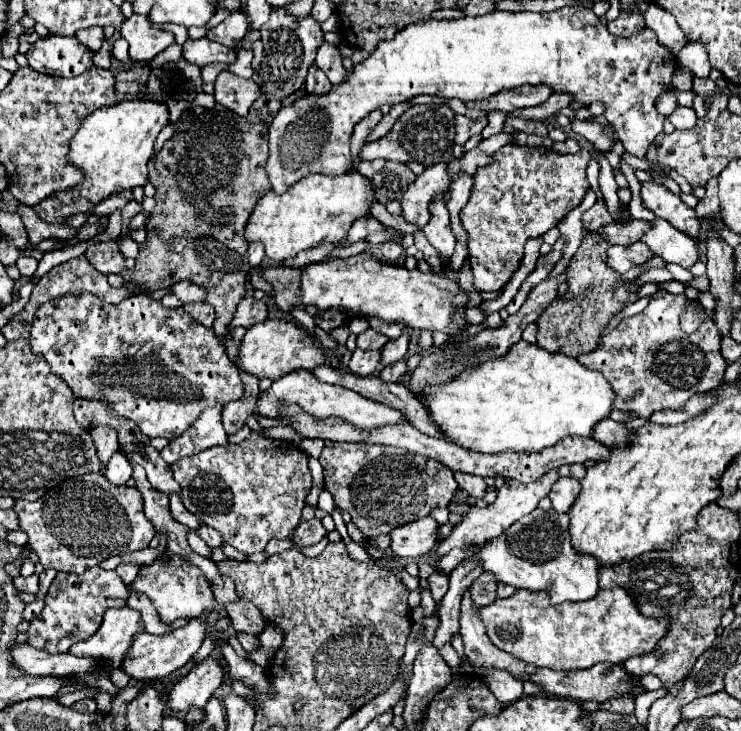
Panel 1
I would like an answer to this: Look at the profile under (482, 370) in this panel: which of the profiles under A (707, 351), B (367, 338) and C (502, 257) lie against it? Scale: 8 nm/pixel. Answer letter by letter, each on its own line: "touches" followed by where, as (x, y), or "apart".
A: touches (600, 375)
B: apart
C: apart

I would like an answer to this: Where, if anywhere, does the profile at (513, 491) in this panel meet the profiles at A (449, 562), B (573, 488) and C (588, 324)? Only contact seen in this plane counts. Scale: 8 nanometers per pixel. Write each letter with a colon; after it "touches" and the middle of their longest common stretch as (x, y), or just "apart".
A: touches (488, 538)
B: touches (553, 485)
C: apart

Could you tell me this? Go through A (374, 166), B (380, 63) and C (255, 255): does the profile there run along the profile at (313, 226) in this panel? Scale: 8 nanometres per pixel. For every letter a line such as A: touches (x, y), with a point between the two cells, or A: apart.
A: touches (361, 174)
B: touches (310, 175)
C: touches (263, 246)

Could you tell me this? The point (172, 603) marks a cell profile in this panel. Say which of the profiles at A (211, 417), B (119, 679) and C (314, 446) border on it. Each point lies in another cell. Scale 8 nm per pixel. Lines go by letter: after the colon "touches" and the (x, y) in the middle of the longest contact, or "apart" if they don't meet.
A: apart
B: apart
C: apart

